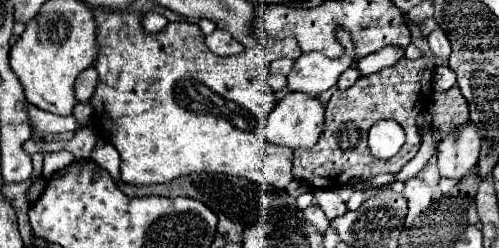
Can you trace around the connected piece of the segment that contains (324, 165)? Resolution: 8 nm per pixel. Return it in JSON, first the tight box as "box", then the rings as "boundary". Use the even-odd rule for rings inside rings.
{"box":[294,57,436,189],"boundary":[[[420,57],[416,61],[412,59],[400,59],[396,65],[380,69],[370,75],[362,75],[352,87],[344,91],[336,91],[330,101],[326,103],[326,121],[324,121],[324,131],[314,147],[308,149],[298,149],[294,151],[294,179],[304,181],[316,189],[330,189],[330,187],[340,187],[348,185],[350,181],[356,179],[372,179],[382,173],[398,173],[420,149],[420,129],[416,125],[416,117],[426,111],[426,101],[432,101],[432,69],[436,67],[434,57]],[[382,119],[392,119],[400,123],[400,127],[406,133],[406,141],[400,149],[398,155],[390,159],[376,159],[370,149],[368,149],[368,131],[374,123]]]}

